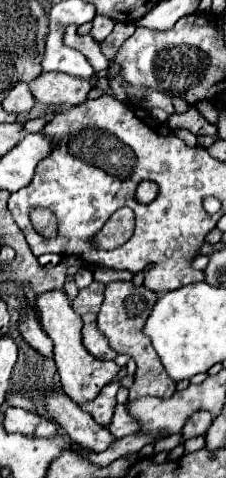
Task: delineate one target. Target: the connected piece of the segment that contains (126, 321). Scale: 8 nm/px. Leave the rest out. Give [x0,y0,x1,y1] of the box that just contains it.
[98,281,176,399]

